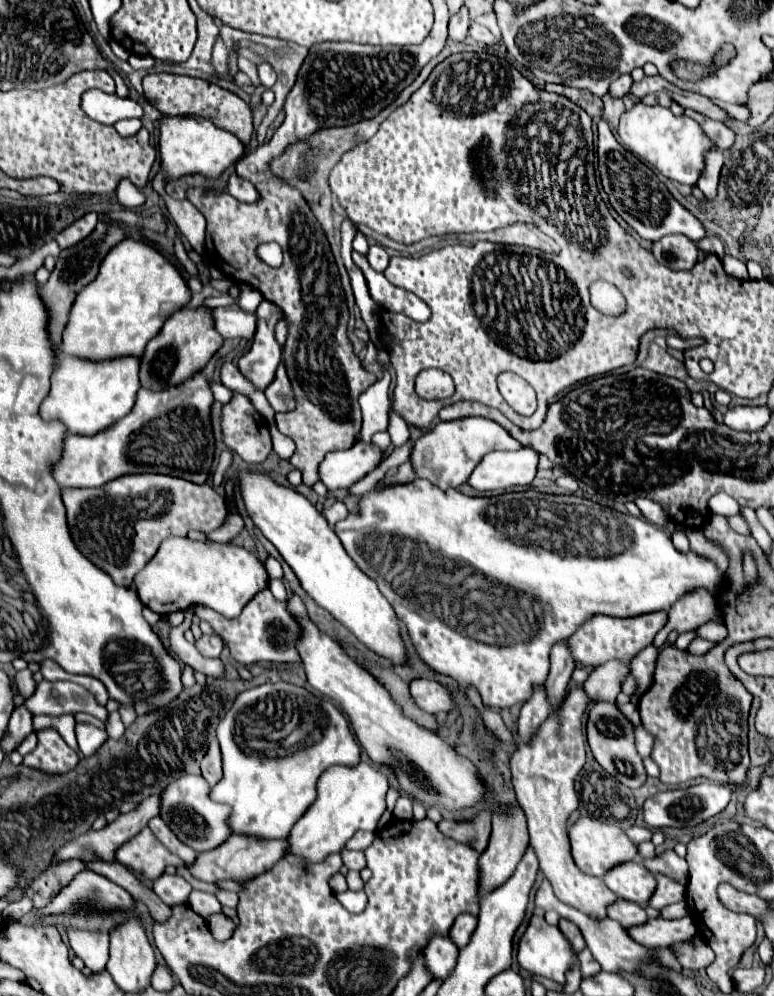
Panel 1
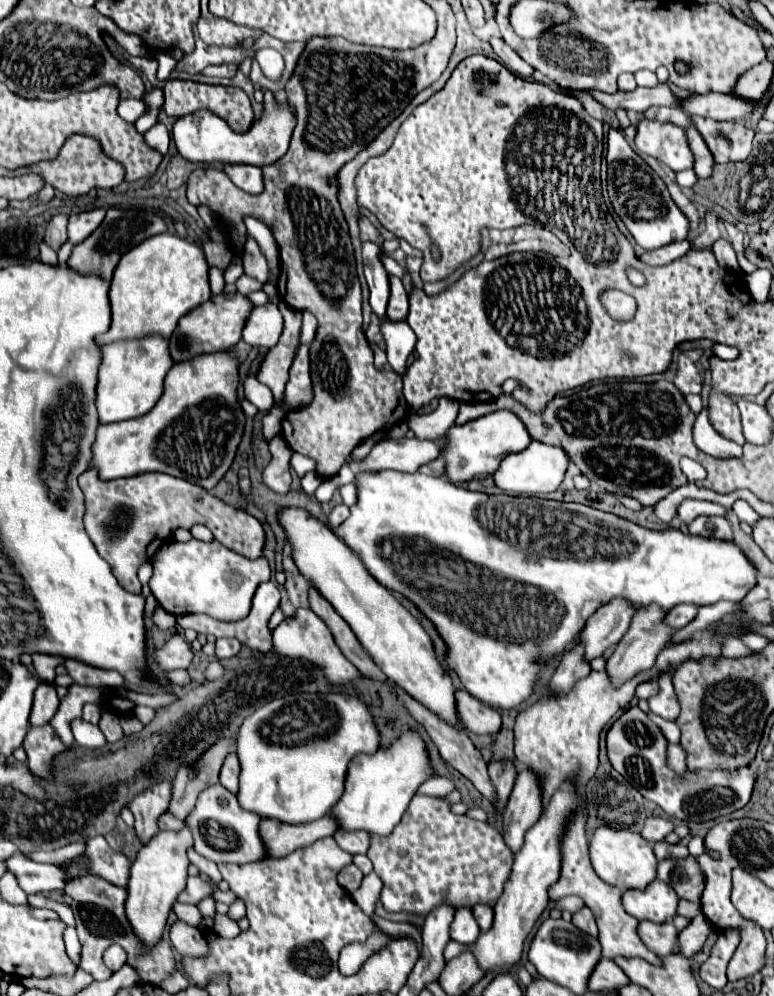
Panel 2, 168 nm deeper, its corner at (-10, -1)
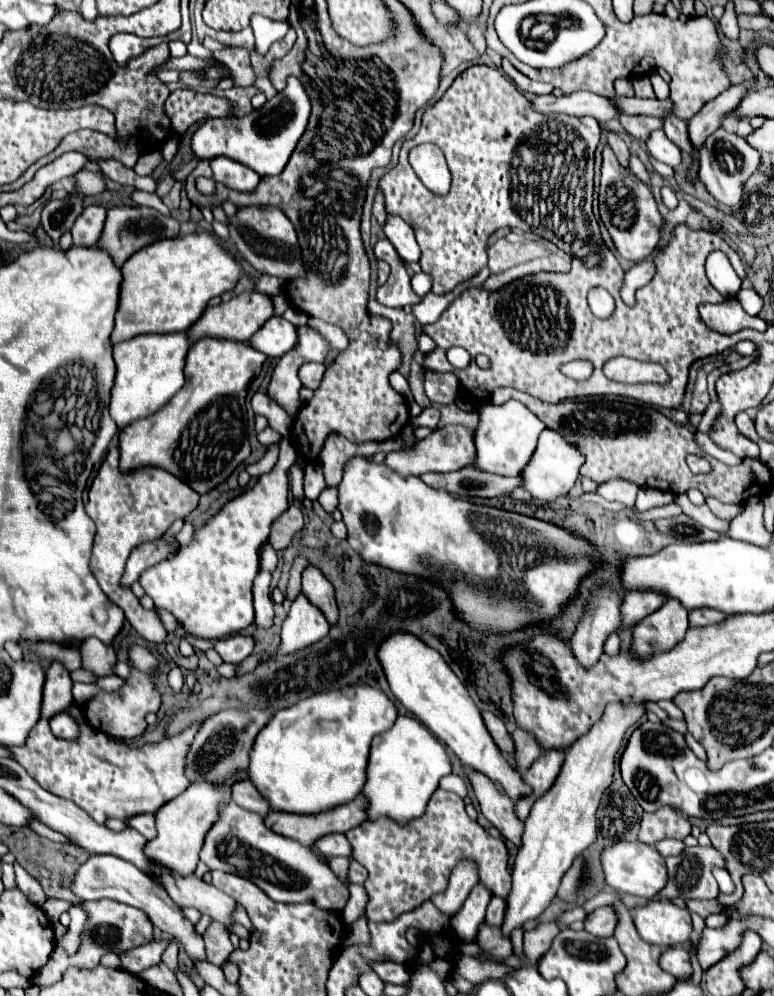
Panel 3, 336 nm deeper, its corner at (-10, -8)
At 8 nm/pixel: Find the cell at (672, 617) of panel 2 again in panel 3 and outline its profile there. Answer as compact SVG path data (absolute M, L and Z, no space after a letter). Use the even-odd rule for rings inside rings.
M698 608L690 612L690 626L708 626L718 624L720 620L726 620L726 614L712 608Z

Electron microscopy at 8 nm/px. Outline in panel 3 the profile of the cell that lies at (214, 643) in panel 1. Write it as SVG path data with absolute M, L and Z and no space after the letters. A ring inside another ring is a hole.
M232 634L228 638L218 640L214 648L224 662L240 664L244 658L248 658L254 652L254 638L244 634Z

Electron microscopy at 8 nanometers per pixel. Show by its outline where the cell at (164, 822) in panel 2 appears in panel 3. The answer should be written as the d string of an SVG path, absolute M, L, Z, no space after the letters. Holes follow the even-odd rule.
M140 814L140 816L132 816L130 820L126 820L126 824L134 830L138 830L146 840L152 840L156 836L156 824L154 824L154 814Z

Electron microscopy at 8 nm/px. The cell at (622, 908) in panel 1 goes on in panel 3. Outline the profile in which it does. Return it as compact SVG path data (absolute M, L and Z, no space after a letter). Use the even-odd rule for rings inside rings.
M680 946L680 948L666 948L660 956L660 968L676 976L678 980L688 980L692 976L692 964L690 964L690 954Z

